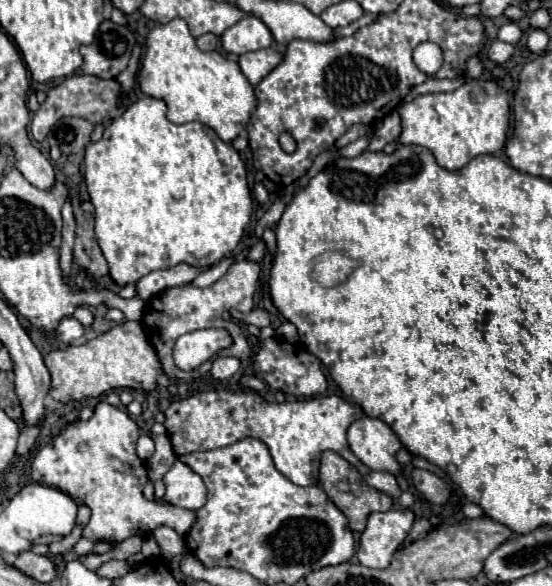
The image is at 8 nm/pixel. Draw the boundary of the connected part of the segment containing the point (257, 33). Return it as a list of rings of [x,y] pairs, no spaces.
[[[244,16],[234,26],[226,28],[220,36],[222,48],[230,54],[246,54],[254,50],[268,48],[272,44],[272,34],[264,22],[256,16]]]

